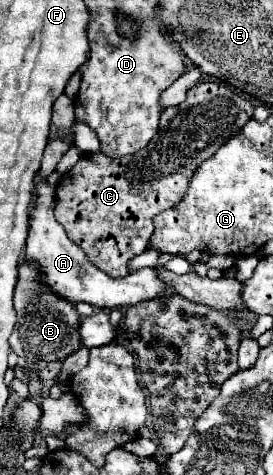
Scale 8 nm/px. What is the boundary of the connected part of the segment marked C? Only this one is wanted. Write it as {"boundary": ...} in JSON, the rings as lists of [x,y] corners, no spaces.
{"boundary":[[[198,82],[194,88],[188,90],[188,98],[182,104],[166,108],[162,112],[156,140],[152,138],[150,144],[140,152],[136,152],[134,156],[110,158],[102,152],[82,154],[82,158],[60,178],[56,186],[56,208],[54,208],[56,220],[66,228],[70,240],[74,240],[80,248],[84,248],[90,260],[98,264],[98,268],[102,268],[108,276],[112,278],[126,276],[128,262],[134,256],[142,254],[150,242],[150,236],[154,232],[152,216],[178,204],[178,200],[186,194],[186,188],[198,166],[210,156],[214,156],[214,152],[222,144],[226,144],[230,136],[236,136],[242,130],[242,126],[250,120],[252,110],[254,104],[242,90],[226,82]]]}

